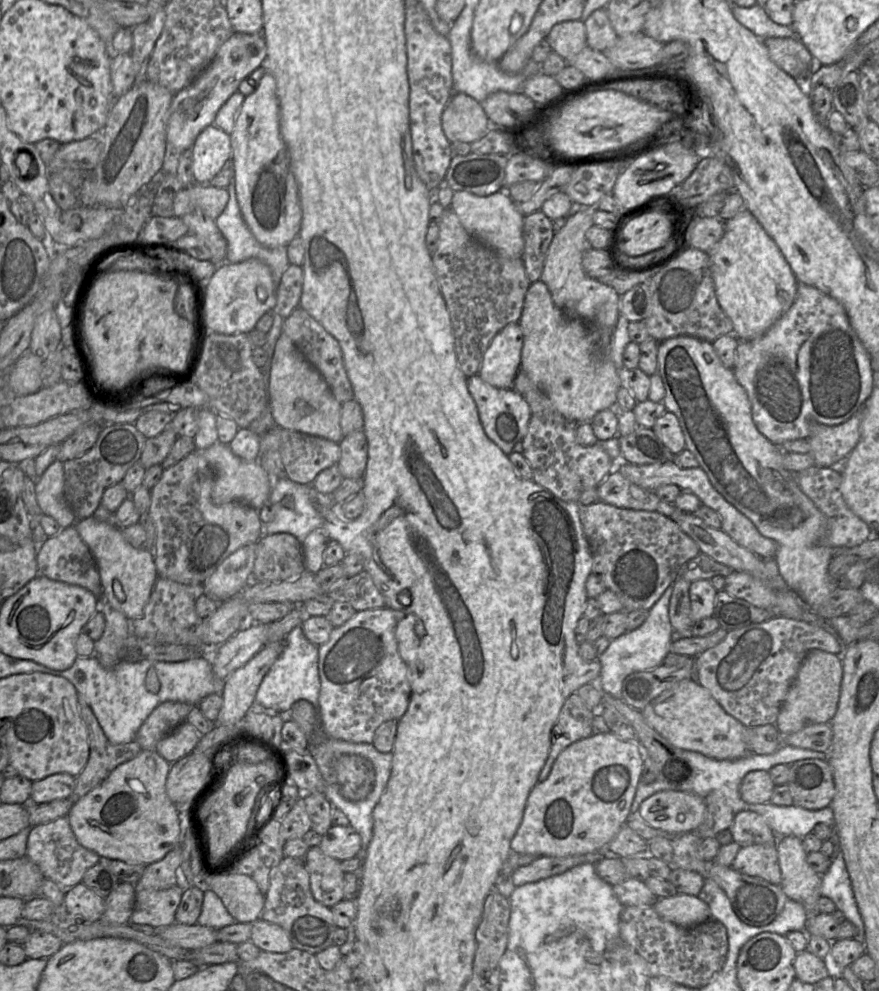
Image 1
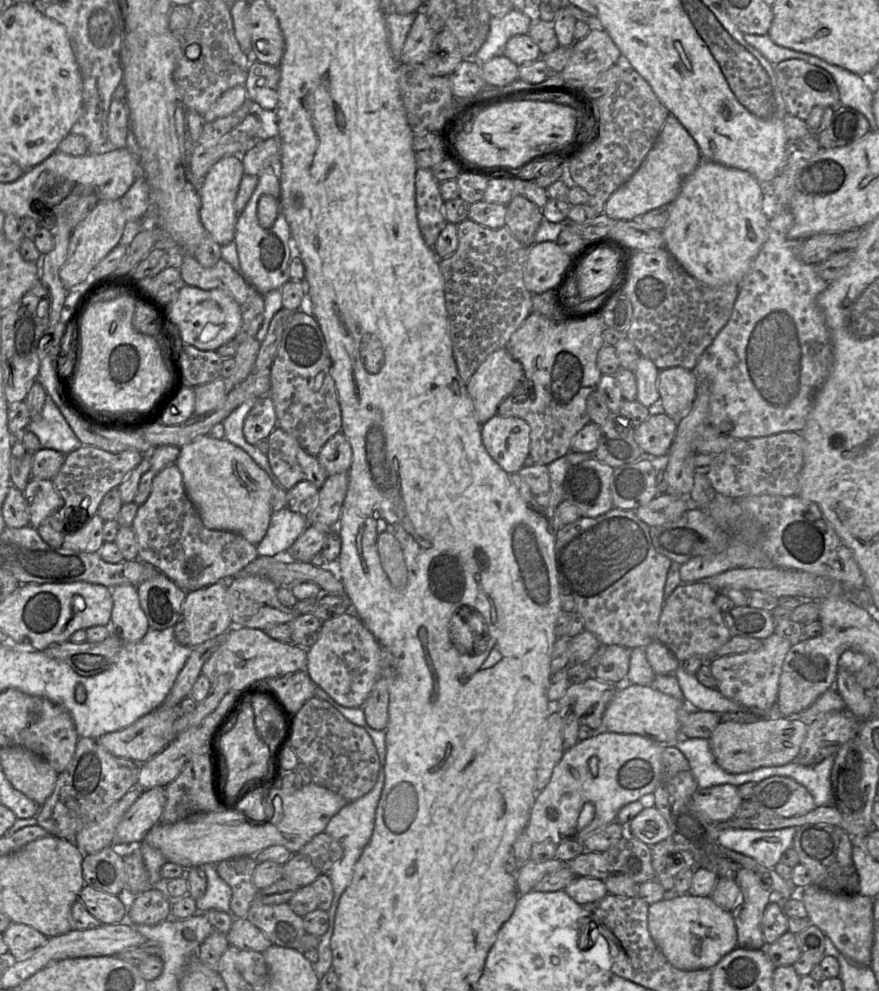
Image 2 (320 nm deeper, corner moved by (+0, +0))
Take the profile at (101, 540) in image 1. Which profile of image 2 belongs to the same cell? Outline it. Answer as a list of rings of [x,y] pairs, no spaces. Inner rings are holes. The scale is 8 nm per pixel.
[[[116,586],[112,588],[112,598],[112,632],[117,633],[123,642],[139,642],[150,627],[140,605],[137,586]]]

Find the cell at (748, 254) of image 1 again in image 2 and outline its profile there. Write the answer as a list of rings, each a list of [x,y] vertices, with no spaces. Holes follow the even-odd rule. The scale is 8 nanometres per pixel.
[[[702,160],[695,171],[684,180],[678,196],[670,204],[668,204],[669,218],[662,229],[665,240],[665,249],[687,273],[704,284],[715,287],[726,284],[740,285],[768,237],[769,219],[763,211],[763,199],[763,185],[759,183],[759,181],[750,173],[726,167],[719,163]]]

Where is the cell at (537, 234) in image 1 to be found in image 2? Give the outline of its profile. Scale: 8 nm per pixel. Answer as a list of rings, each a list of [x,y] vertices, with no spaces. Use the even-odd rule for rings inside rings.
[[[518,191],[507,204],[505,226],[523,245],[534,244],[534,235],[543,221],[542,209]]]

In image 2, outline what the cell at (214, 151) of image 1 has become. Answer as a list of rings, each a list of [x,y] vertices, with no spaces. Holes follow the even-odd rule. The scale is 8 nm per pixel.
[[[227,156],[220,159],[210,168],[199,185],[201,222],[207,234],[220,246],[229,244],[234,240],[238,217],[235,209],[235,199],[244,175],[241,156]]]

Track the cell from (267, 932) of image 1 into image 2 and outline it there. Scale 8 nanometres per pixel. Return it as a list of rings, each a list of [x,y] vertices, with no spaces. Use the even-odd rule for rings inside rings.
[[[234,918],[226,937],[230,945],[246,951],[262,953],[272,945],[265,934],[246,918]]]

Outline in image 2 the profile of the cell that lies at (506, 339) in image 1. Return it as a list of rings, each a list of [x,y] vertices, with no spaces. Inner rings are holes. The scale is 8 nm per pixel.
[[[506,348],[489,354],[467,383],[477,422],[483,425],[496,415],[502,400],[516,388],[525,386],[525,380],[522,365]]]

